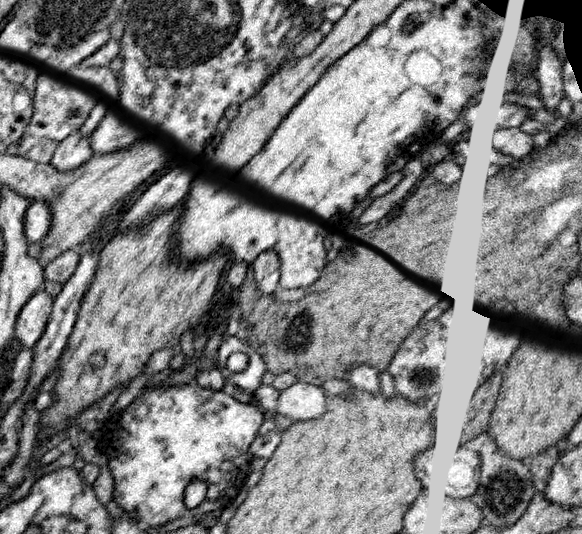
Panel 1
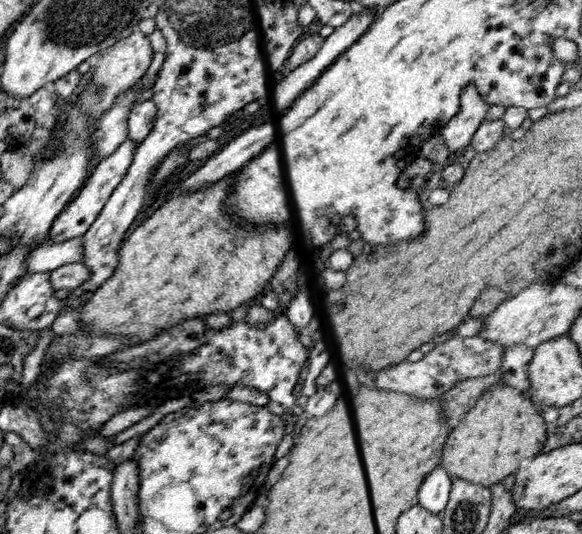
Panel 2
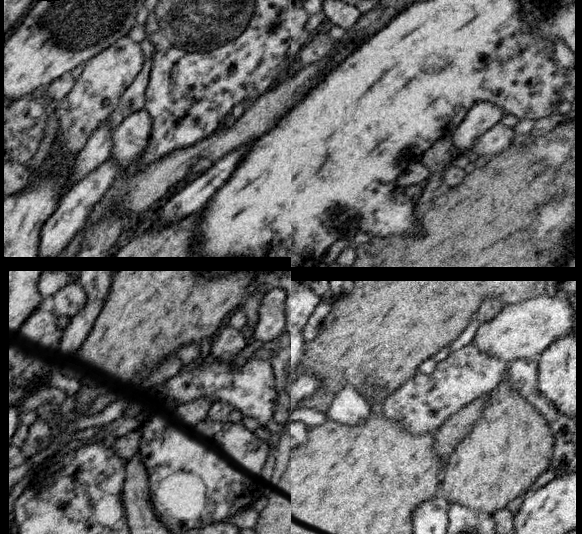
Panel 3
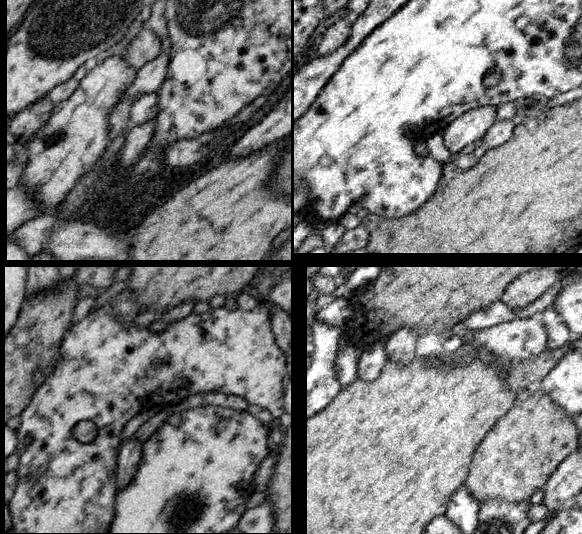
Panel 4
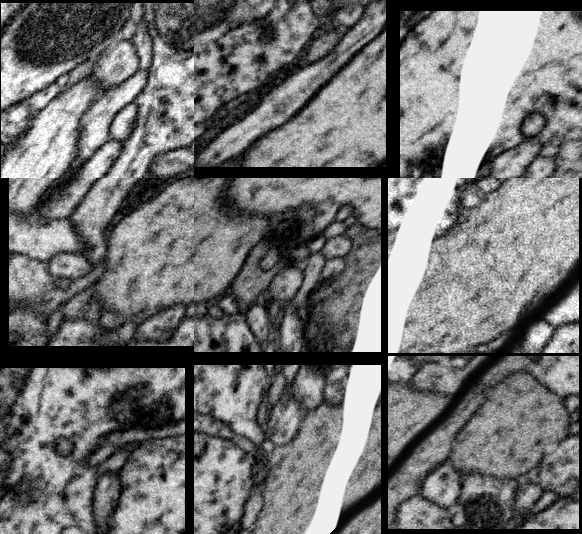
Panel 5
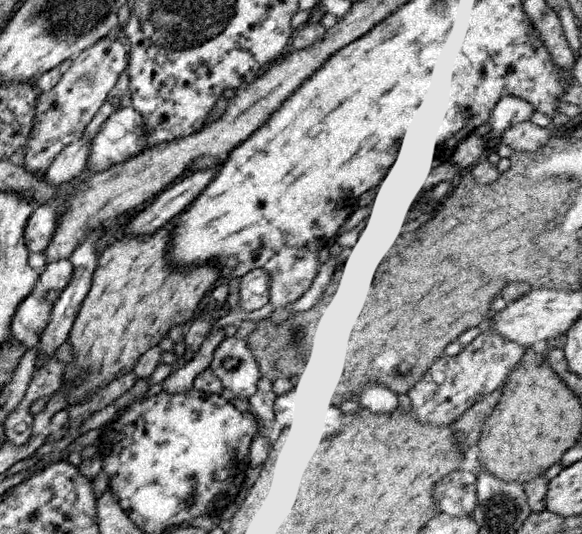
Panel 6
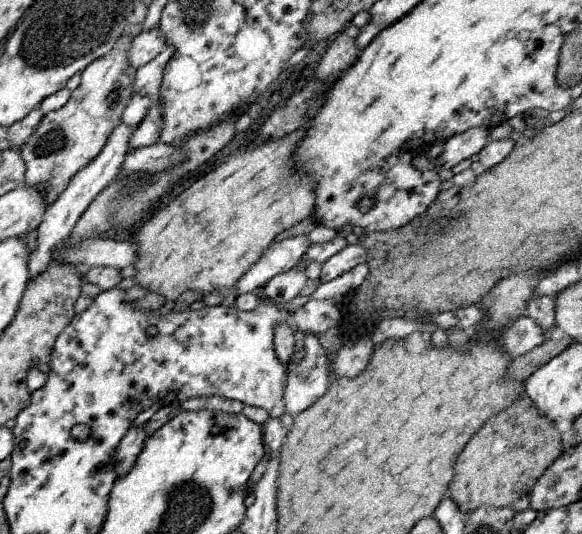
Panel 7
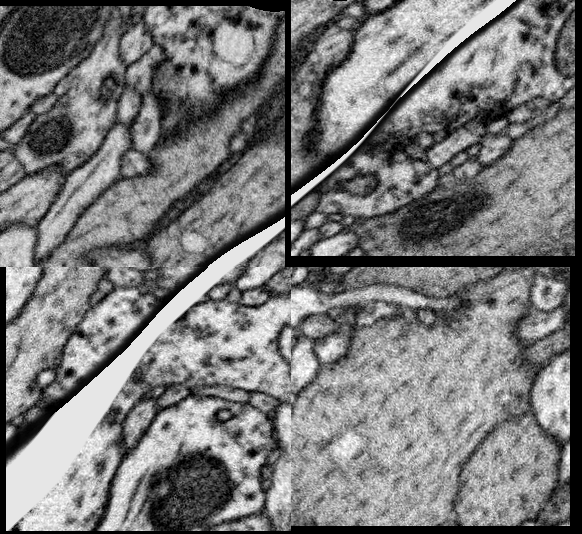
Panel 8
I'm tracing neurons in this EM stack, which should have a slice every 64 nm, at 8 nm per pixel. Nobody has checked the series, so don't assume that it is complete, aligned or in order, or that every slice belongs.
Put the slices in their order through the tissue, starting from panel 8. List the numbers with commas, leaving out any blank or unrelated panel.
8, 7, 4, 5, 2, 3, 6, 1

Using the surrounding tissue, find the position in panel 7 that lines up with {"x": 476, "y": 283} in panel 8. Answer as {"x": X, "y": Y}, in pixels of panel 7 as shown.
{"x": 480, "y": 293}

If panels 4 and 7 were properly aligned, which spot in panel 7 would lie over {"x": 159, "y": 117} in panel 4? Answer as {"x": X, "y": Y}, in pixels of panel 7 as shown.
{"x": 153, "y": 125}

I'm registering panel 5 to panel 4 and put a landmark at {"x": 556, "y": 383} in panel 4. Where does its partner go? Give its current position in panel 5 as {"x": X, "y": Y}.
{"x": 542, "y": 374}

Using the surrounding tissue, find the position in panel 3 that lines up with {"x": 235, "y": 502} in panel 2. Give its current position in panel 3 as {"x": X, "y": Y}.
{"x": 238, "y": 497}

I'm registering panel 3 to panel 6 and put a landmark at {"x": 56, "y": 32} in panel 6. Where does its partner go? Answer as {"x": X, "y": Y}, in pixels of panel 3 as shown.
{"x": 69, "y": 34}

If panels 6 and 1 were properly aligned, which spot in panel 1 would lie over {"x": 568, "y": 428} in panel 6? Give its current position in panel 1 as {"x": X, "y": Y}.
{"x": 580, "y": 397}

